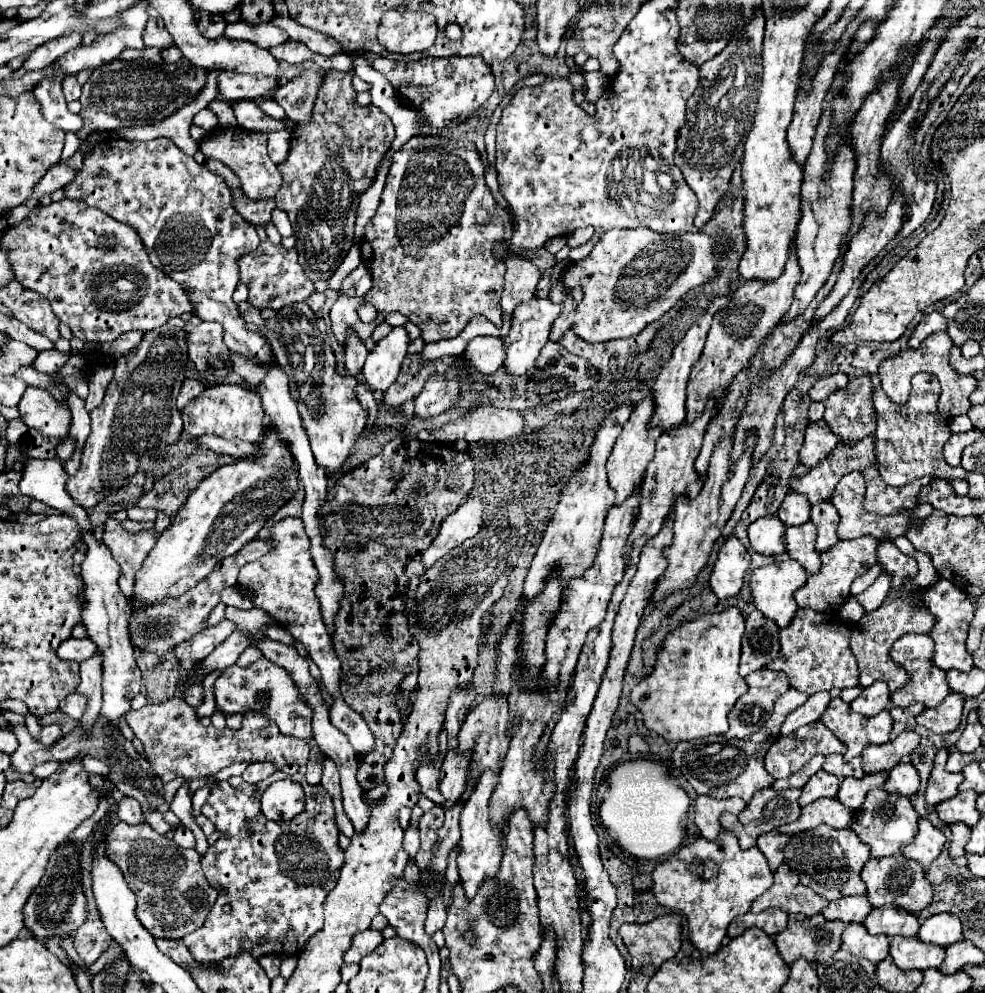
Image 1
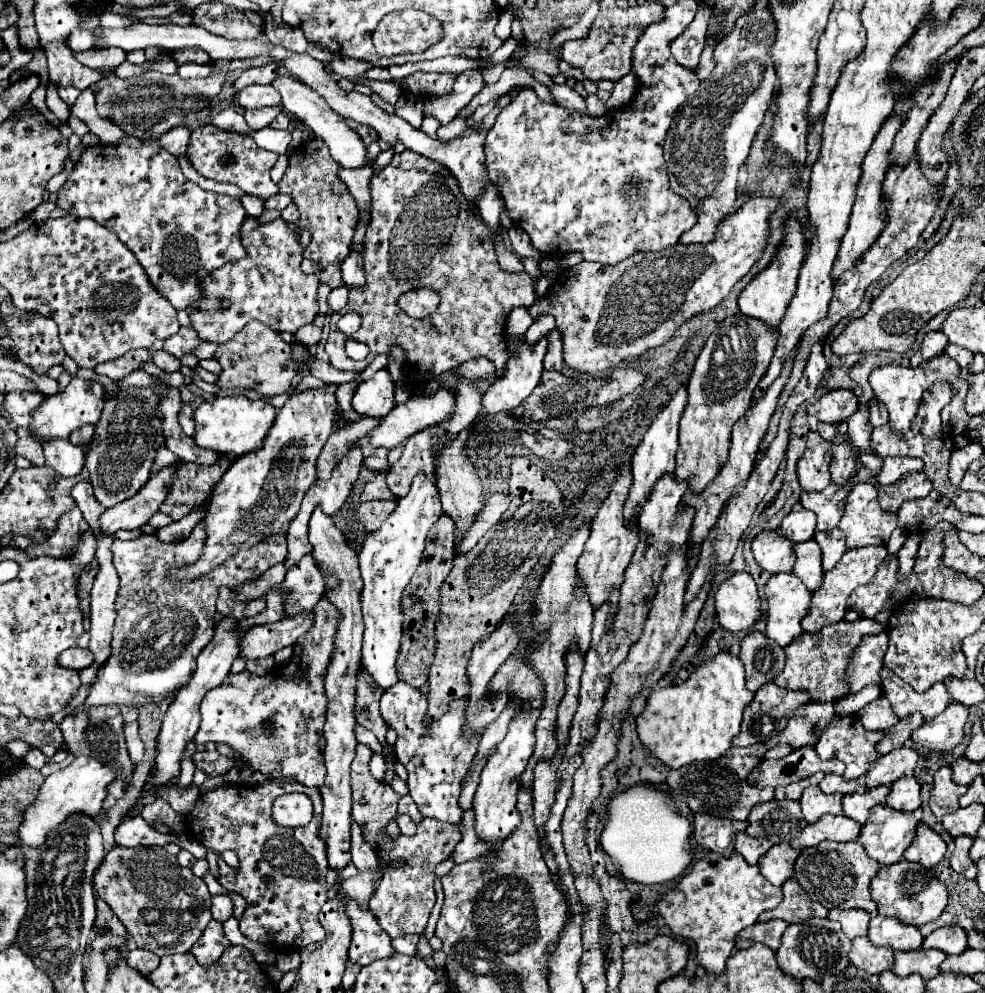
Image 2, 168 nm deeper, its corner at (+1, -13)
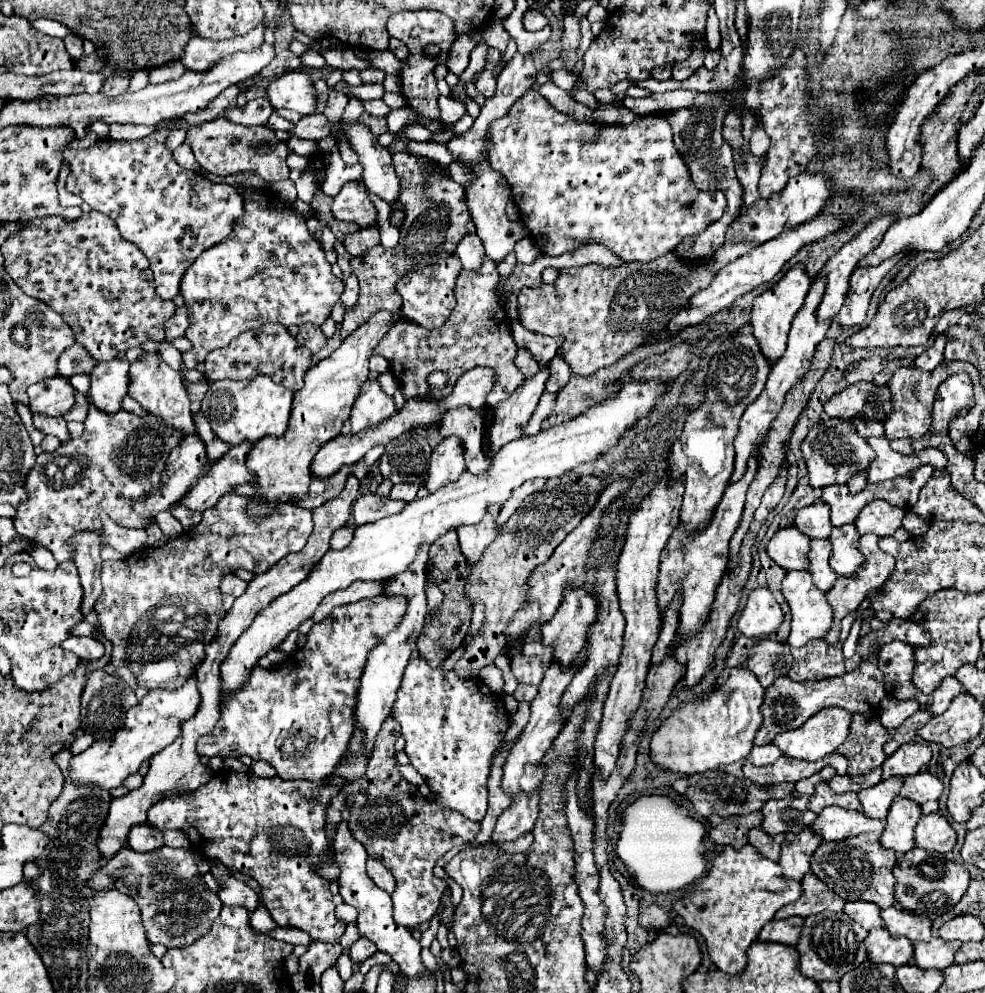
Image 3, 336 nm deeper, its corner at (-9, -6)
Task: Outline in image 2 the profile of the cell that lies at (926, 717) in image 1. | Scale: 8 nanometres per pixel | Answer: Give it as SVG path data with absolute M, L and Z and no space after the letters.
M951 702L943 714L939 714L929 722L923 722L923 726L913 730L911 740L933 752L947 752L957 744L961 744L961 740L965 738L963 728L967 716L969 712L963 704Z

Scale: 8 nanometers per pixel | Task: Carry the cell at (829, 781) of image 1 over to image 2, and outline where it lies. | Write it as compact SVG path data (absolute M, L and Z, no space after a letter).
M809 786L807 790L803 790L803 796L799 800L801 808L803 808L803 816L805 820L817 822L817 818L821 818L823 814L841 814L841 794L823 794L817 786Z

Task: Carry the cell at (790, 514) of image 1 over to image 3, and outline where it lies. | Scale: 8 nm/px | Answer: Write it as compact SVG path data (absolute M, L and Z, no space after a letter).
M813 503L797 511L795 525L811 539L827 539L833 525L829 521L829 507L825 503Z

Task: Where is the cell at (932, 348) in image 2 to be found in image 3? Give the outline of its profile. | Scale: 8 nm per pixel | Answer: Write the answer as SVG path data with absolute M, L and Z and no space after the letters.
M937 335L933 345L915 359L915 367L921 369L921 371L933 371L937 365L941 365L945 343L947 343L947 337L945 335Z

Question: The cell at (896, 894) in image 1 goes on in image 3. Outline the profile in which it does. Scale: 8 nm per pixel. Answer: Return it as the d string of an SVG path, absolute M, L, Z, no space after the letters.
M911 849L903 855L897 855L897 863L893 867L895 875L895 905L897 909L905 909L911 913L927 915L929 919L935 919L949 909L953 909L969 885L969 871L963 865L953 863L947 855L925 851L925 849Z

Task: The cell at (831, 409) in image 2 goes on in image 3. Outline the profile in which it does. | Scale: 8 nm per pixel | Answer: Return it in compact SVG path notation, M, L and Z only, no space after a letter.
M859 381L843 389L841 393L833 395L825 405L825 413L829 417L849 419L879 419L885 421L891 413L891 393L889 387L877 387L869 381Z

